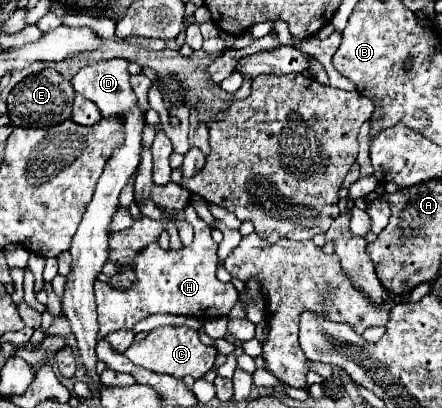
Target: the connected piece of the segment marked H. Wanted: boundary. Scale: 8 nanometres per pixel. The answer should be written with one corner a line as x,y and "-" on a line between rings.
192,205
184,209
186,219
194,227
194,241
180,251
164,251
160,245
152,243
136,255
134,273
136,281
128,289
112,287
108,283
94,283
94,295
98,305
98,339
106,337
112,331
120,331
124,327
132,329
144,317
166,313
166,315
186,315
200,321
210,321
216,317
226,317
236,303
236,287
232,283
224,283
216,277
218,269
218,245
212,239
212,227
198,217

